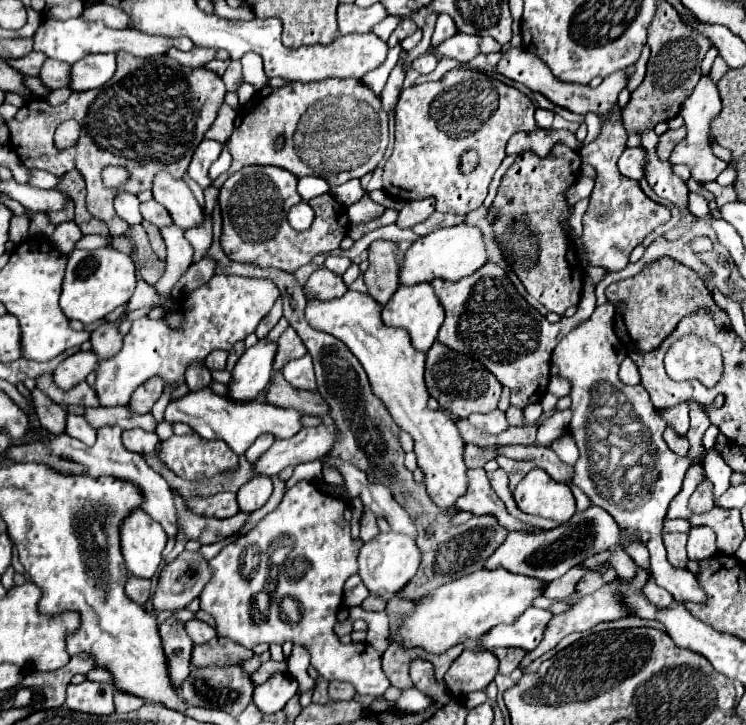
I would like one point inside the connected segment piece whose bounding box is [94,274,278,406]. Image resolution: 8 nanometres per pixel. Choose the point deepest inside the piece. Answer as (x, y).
(226, 309)

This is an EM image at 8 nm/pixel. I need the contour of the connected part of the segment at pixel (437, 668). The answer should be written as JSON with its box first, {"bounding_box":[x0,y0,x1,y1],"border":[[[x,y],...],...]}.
{"bounding_box":[428,644,464,680],"border":[[[460,644],[460,646],[454,646],[454,648],[450,648],[450,652],[444,652],[442,656],[430,656],[428,654],[428,662],[432,662],[434,664],[434,674],[436,674],[436,678],[438,680],[442,680],[444,678],[444,674],[446,674],[446,670],[450,668],[450,664],[462,654],[462,650],[464,650],[464,646]]]}

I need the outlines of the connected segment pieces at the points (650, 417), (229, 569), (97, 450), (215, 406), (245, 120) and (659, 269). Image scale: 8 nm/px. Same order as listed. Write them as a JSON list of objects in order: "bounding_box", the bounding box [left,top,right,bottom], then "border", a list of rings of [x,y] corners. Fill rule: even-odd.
[{"bounding_box":[552,302,706,604],"border":[[[610,302],[596,306],[594,314],[568,332],[552,354],[552,362],[560,368],[560,376],[572,382],[570,410],[574,416],[570,434],[580,450],[580,458],[574,466],[574,484],[594,506],[604,508],[620,528],[650,534],[652,578],[658,586],[668,590],[676,602],[706,604],[706,592],[700,588],[694,574],[670,566],[662,544],[666,508],[680,492],[686,470],[694,464],[704,464],[706,452],[696,458],[674,454],[662,440],[666,422],[652,406],[648,392],[642,386],[626,386],[620,382],[618,368],[628,352],[624,342],[614,334],[614,316],[616,310]]]},{"bounding_box":[200,482,390,696],"border":[[[298,482],[284,494],[274,512],[210,560],[214,574],[200,594],[200,608],[214,616],[218,636],[232,638],[244,648],[254,648],[262,642],[284,644],[286,640],[302,644],[310,650],[312,666],[322,678],[350,682],[358,694],[380,696],[390,686],[380,666],[382,654],[370,644],[342,644],[332,630],[338,622],[336,614],[342,606],[344,582],[358,570],[358,550],[350,536],[350,520],[350,506],[344,500],[322,494],[310,482]],[[288,602],[292,604],[290,612],[286,610]]]},{"bounding_box":[42,426,178,538],"border":[[[104,426],[104,428],[98,428],[96,430],[96,444],[94,446],[86,446],[66,434],[60,434],[60,436],[52,436],[52,434],[44,434],[42,442],[56,454],[56,456],[62,456],[62,458],[70,458],[78,464],[84,464],[88,466],[88,474],[90,476],[114,476],[114,478],[124,478],[136,486],[142,488],[142,494],[144,494],[144,504],[142,504],[142,510],[146,514],[150,514],[156,522],[162,524],[164,532],[168,538],[176,538],[178,536],[178,516],[176,516],[176,506],[174,506],[174,496],[170,492],[170,486],[166,484],[166,480],[154,472],[144,456],[140,454],[134,454],[126,448],[122,448],[122,442],[120,442],[120,434],[122,430],[118,426]]]},{"bounding_box":[164,386,302,454],"border":[[[208,386],[188,392],[182,398],[174,398],[166,406],[164,420],[170,424],[184,422],[206,440],[220,438],[238,454],[244,454],[246,448],[252,446],[254,440],[262,434],[272,434],[276,440],[286,440],[302,430],[302,414],[294,408],[278,408],[266,402],[260,404],[256,400],[250,404],[232,404],[232,400],[226,400],[226,396],[214,394]]]},{"bounding_box":[212,78,388,188],"border":[[[326,78],[316,82],[290,82],[282,88],[266,86],[258,90],[248,104],[238,110],[236,128],[226,142],[226,148],[232,154],[232,166],[228,172],[218,176],[212,184],[220,188],[228,176],[238,172],[242,166],[278,166],[294,176],[327,176],[331,187],[339,186],[350,179],[360,179],[378,166],[388,146],[388,114],[382,110],[382,102],[368,90],[358,84],[354,78]],[[276,138],[284,138],[282,148],[274,146]]]},{"bounding_box":[606,258,730,352],"border":[[[668,258],[654,262],[650,268],[646,268],[644,272],[636,276],[610,284],[606,288],[606,298],[612,304],[622,306],[622,318],[624,318],[628,336],[644,352],[654,350],[672,332],[672,328],[676,328],[678,320],[682,320],[686,312],[694,312],[694,308],[704,308],[704,306],[714,308],[714,320],[718,320],[722,328],[730,328],[726,312],[722,312],[714,304],[712,294],[706,288],[704,280],[700,280],[698,274],[692,272],[690,268],[676,264]]]}]

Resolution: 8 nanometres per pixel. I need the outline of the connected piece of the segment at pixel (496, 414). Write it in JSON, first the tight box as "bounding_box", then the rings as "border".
{"bounding_box":[468,410,510,434],"border":[[[492,410],[488,414],[474,414],[474,416],[468,418],[468,422],[486,430],[486,432],[490,432],[490,434],[500,434],[500,432],[510,428],[504,412],[500,412],[500,410]]]}

